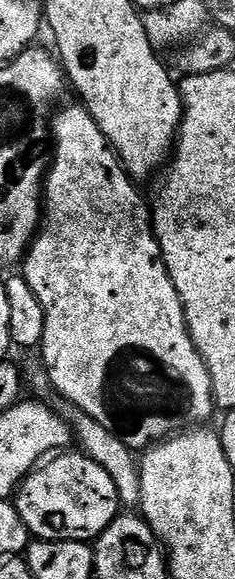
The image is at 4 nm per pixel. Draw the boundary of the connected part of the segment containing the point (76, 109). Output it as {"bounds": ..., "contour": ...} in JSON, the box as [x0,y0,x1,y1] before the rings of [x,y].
{"bounds":[23,104,215,451],"contour":[[[76,104],[70,109],[63,110],[61,114],[58,112],[57,121],[55,117],[51,125],[51,137],[55,142],[55,148],[51,153],[49,172],[43,182],[43,220],[37,236],[33,238],[33,243],[23,258],[23,266],[25,265],[23,276],[31,291],[35,291],[35,299],[43,303],[45,326],[39,354],[41,353],[40,360],[43,362],[43,367],[49,373],[50,386],[54,390],[57,388],[77,408],[77,411],[95,419],[95,423],[107,427],[107,431],[111,431],[111,435],[115,435],[126,447],[134,451],[145,451],[190,427],[208,422],[205,420],[215,413],[211,375],[191,339],[185,322],[183,303],[179,299],[179,291],[175,291],[175,283],[171,283],[171,275],[163,263],[157,234],[153,231],[153,214],[150,206],[146,198],[144,201],[140,191],[133,186],[136,185],[134,178],[125,172],[125,166],[113,152],[109,140],[105,138],[103,131],[89,114],[89,110],[84,104]]]}

